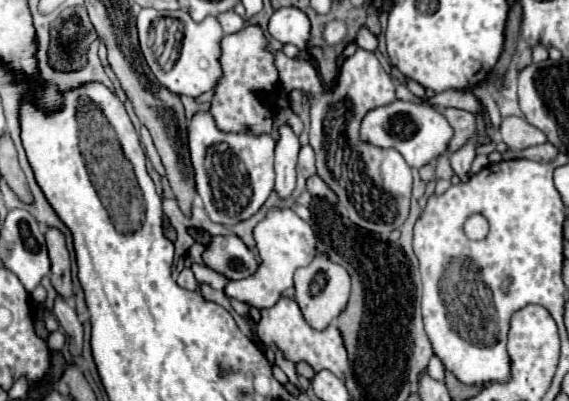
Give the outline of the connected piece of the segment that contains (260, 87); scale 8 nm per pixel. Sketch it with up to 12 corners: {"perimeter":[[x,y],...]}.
{"perimeter":[[259,24],[221,38],[209,114],[271,134],[275,56]]}

